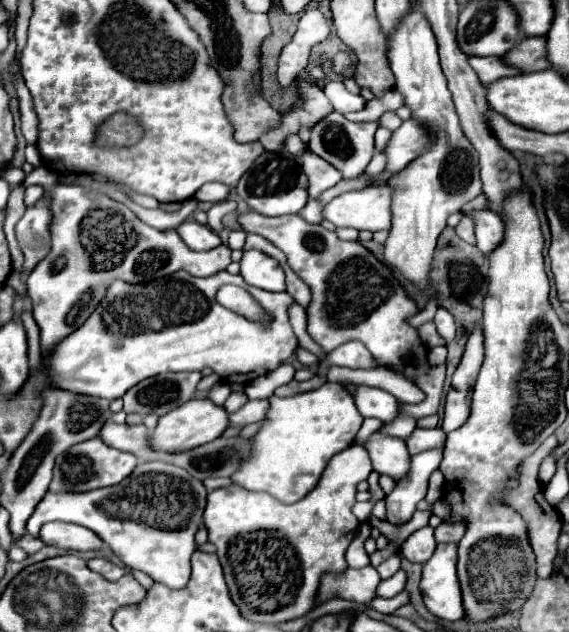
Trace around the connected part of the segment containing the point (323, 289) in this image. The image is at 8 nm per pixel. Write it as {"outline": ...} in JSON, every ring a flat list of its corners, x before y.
{"outline":[[247,212,241,214,241,226,245,232,261,234,281,248,293,272,309,286,313,298,307,306,307,332,325,354,349,340,361,340,377,366,399,374,403,372,407,380,427,394,421,404,399,404,405,416,419,420,437,414,445,382,445,364,431,366,425,358,425,346,417,328,409,324,409,318,415,316,419,308,385,262,361,242,343,242,335,232,303,222,297,214,267,218,257,212]]}

